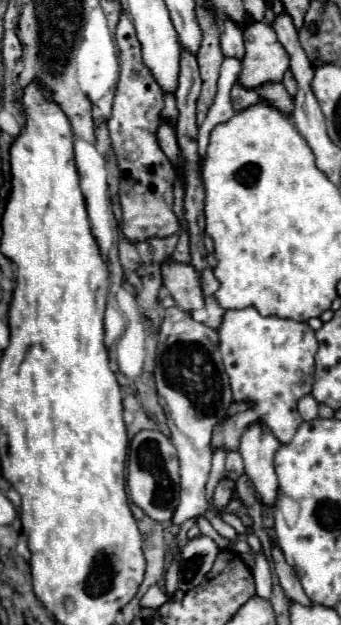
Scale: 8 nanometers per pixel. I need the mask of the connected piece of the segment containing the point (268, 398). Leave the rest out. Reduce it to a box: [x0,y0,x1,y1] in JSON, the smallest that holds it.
[212,307,318,451]

